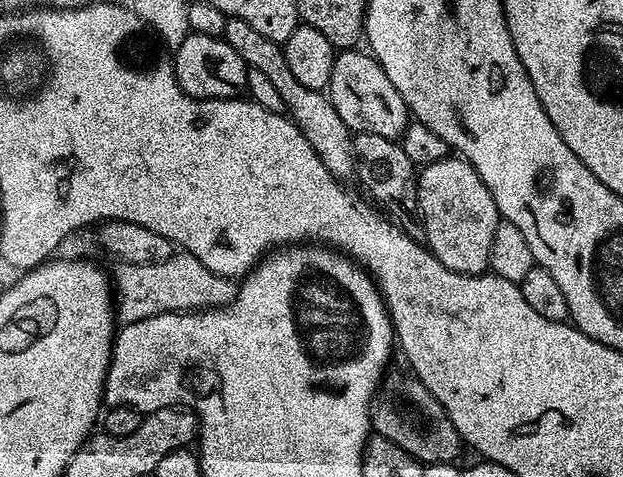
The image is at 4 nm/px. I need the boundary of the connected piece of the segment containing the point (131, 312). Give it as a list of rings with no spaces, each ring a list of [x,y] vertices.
[[[176,253],[168,261],[160,261],[152,265],[118,263],[115,268],[115,271],[112,271],[112,302],[116,308],[117,322],[122,325],[144,321],[148,317],[156,317],[157,315],[217,309],[225,307],[226,304],[234,300],[235,280],[225,279],[222,275],[212,273],[212,269],[208,269],[208,265],[201,263],[194,255]]]

